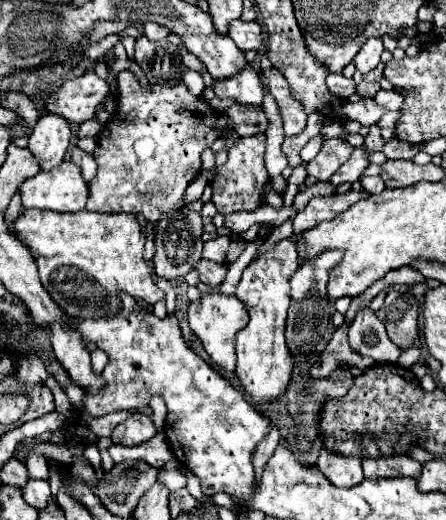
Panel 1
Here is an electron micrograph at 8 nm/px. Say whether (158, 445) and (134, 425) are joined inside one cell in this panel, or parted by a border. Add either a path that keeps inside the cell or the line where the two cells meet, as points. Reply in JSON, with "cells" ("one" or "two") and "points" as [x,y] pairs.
{"cells":"two","points":[[113,444],[135,447],[154,437],[158,431]]}

